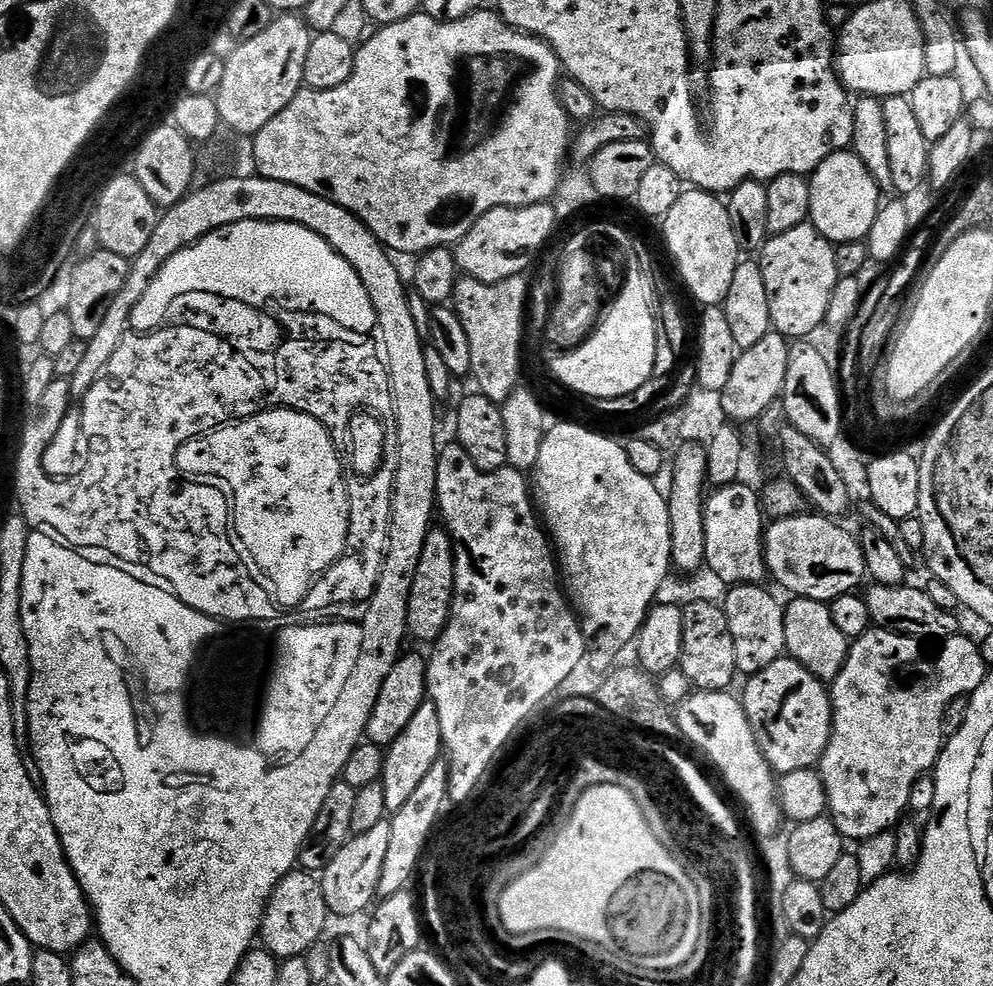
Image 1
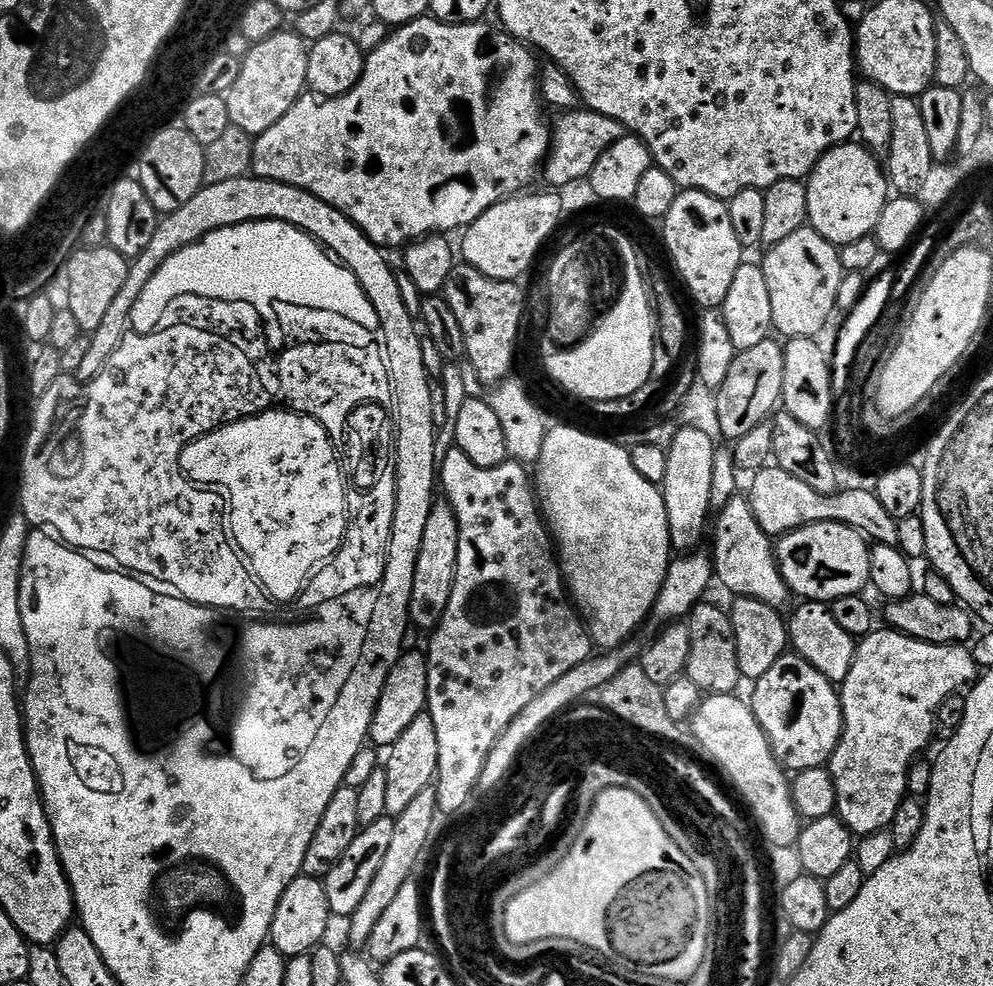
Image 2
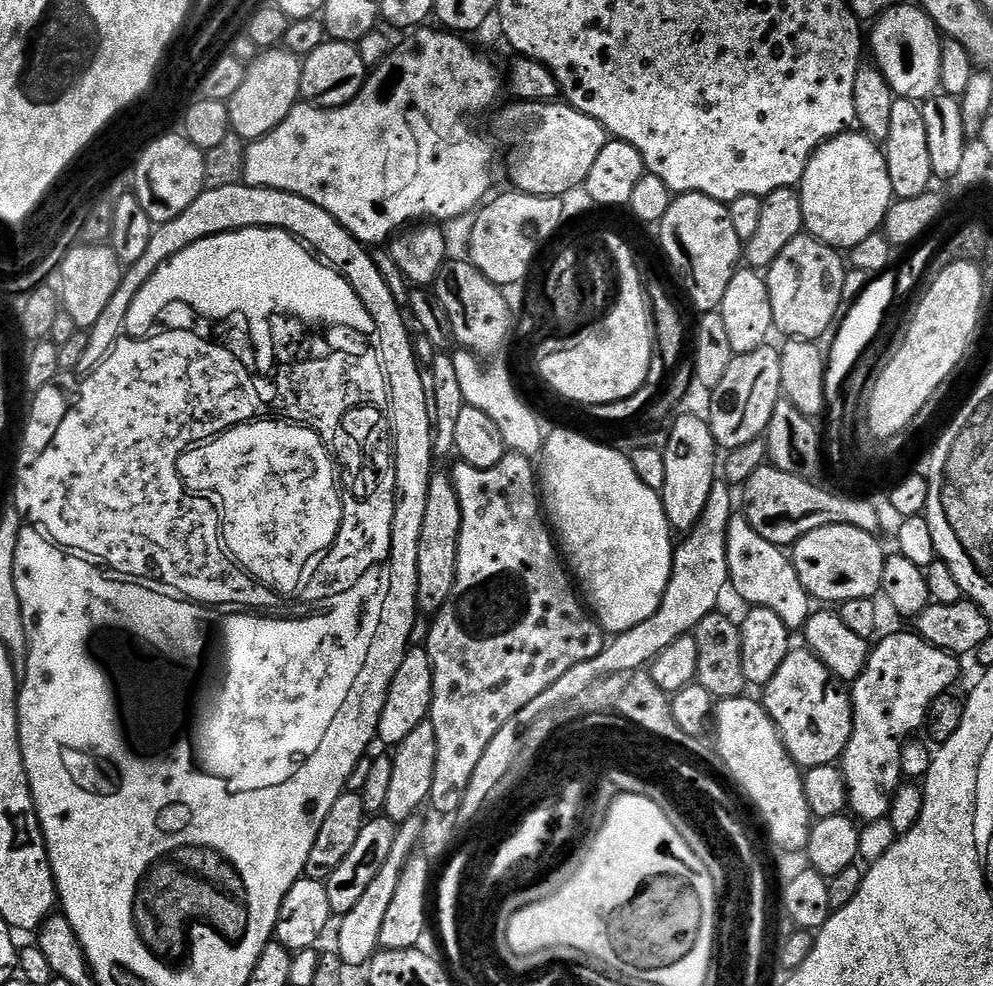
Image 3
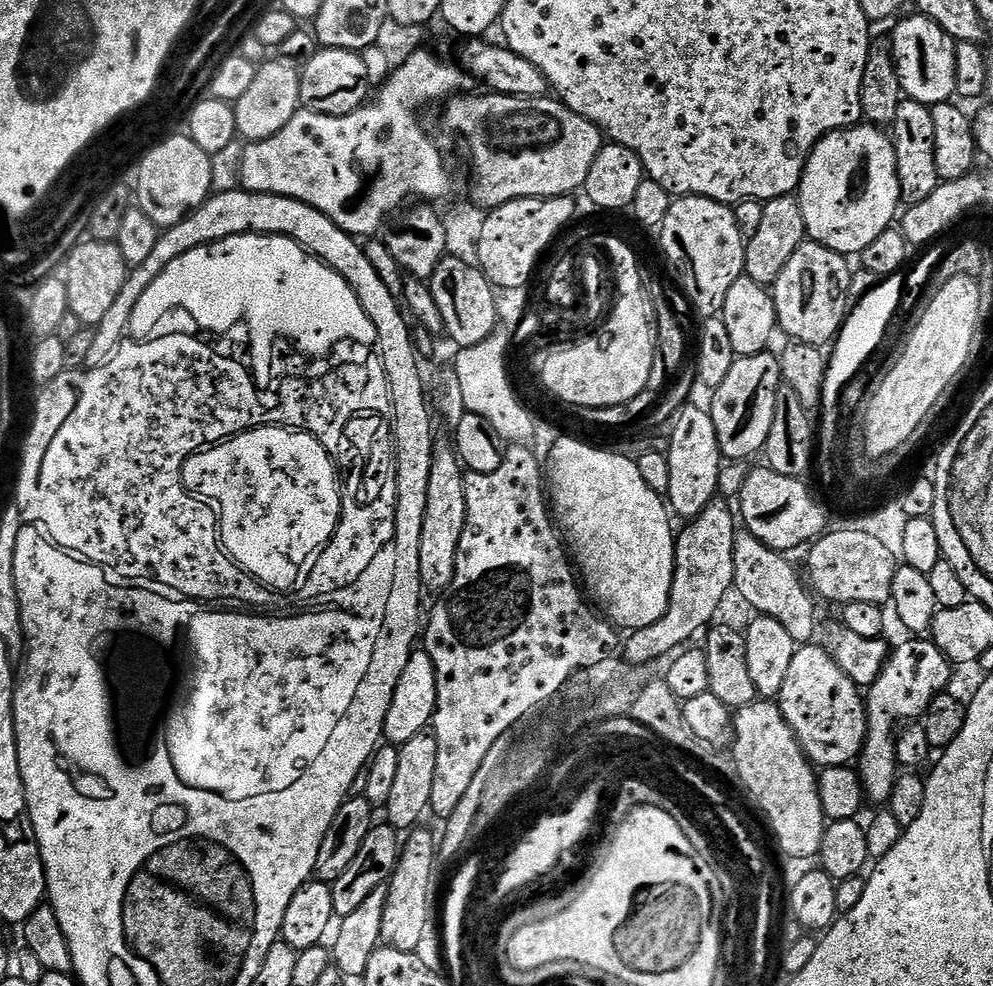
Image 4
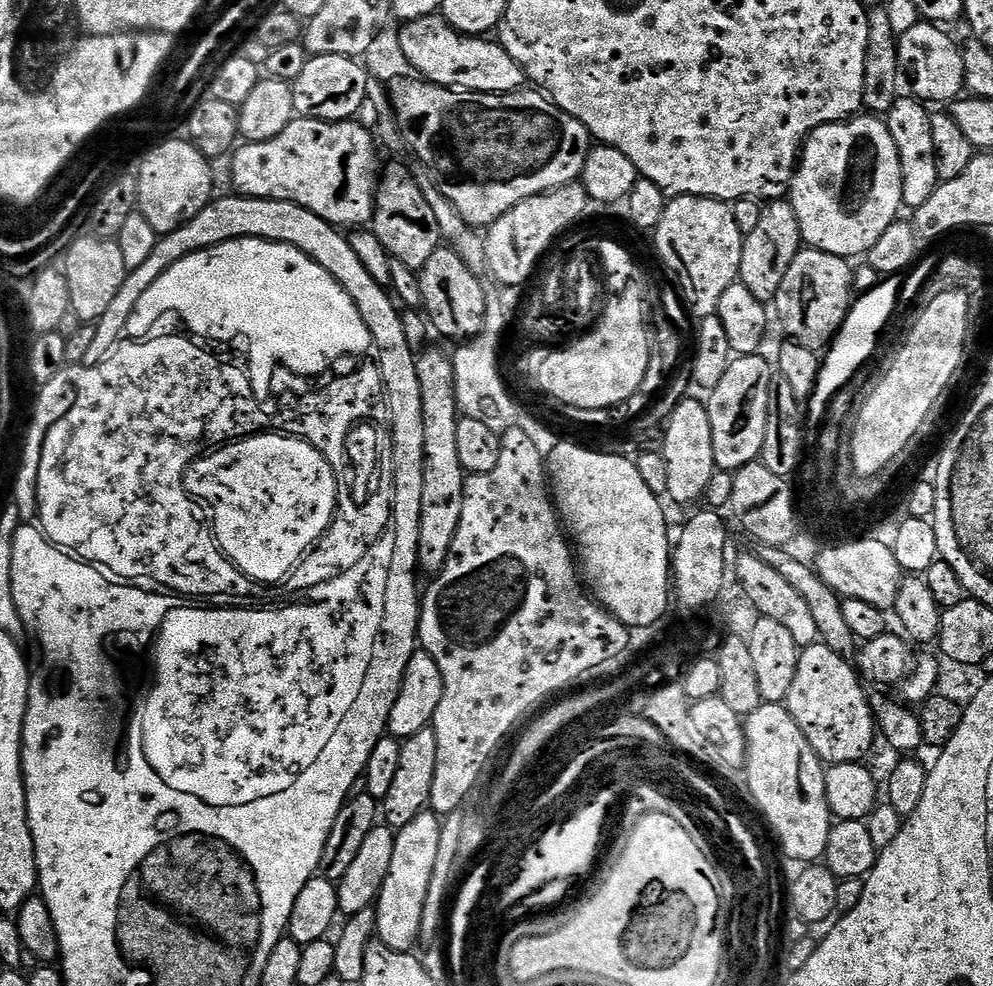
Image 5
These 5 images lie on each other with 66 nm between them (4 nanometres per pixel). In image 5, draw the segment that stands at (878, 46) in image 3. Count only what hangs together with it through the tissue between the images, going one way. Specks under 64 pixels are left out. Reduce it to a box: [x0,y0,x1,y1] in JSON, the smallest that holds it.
[898,22,965,102]

